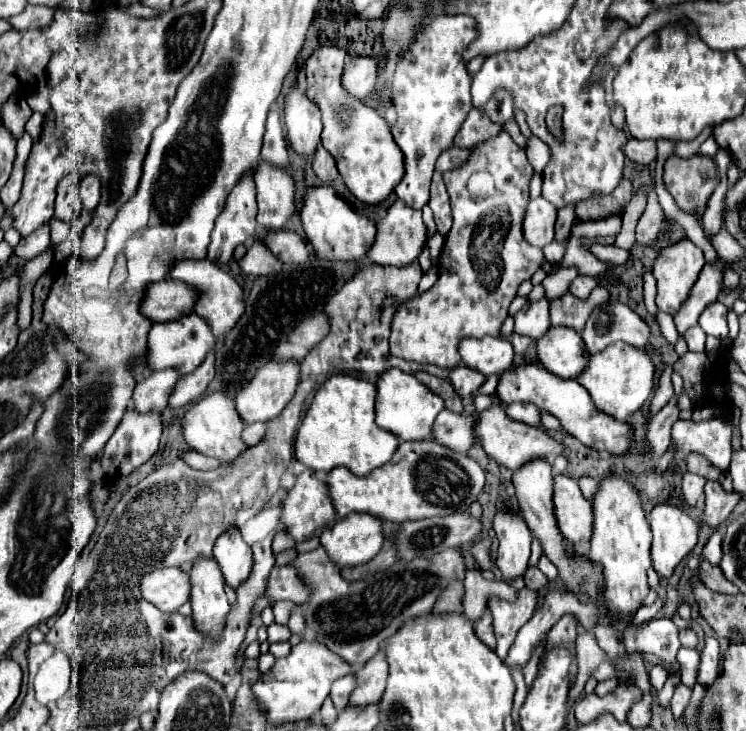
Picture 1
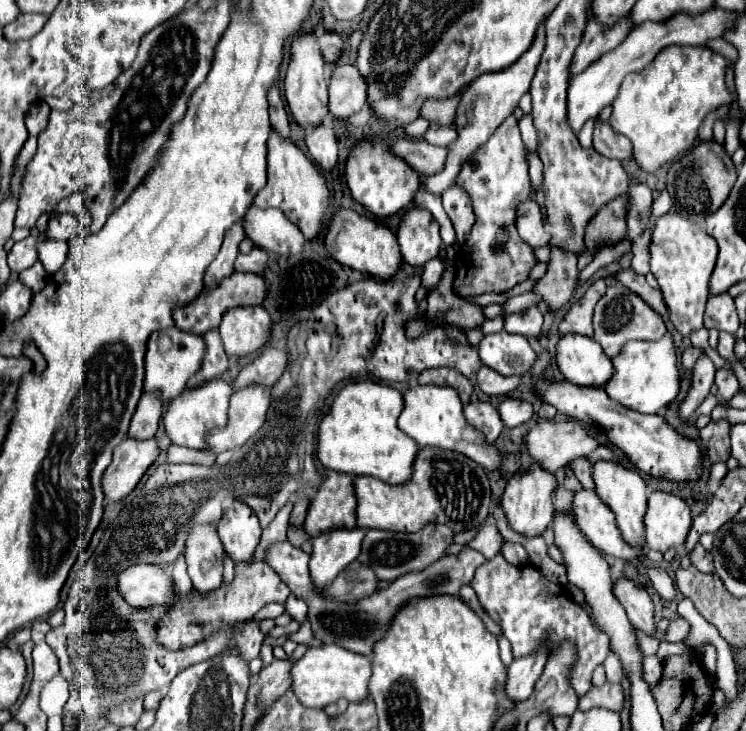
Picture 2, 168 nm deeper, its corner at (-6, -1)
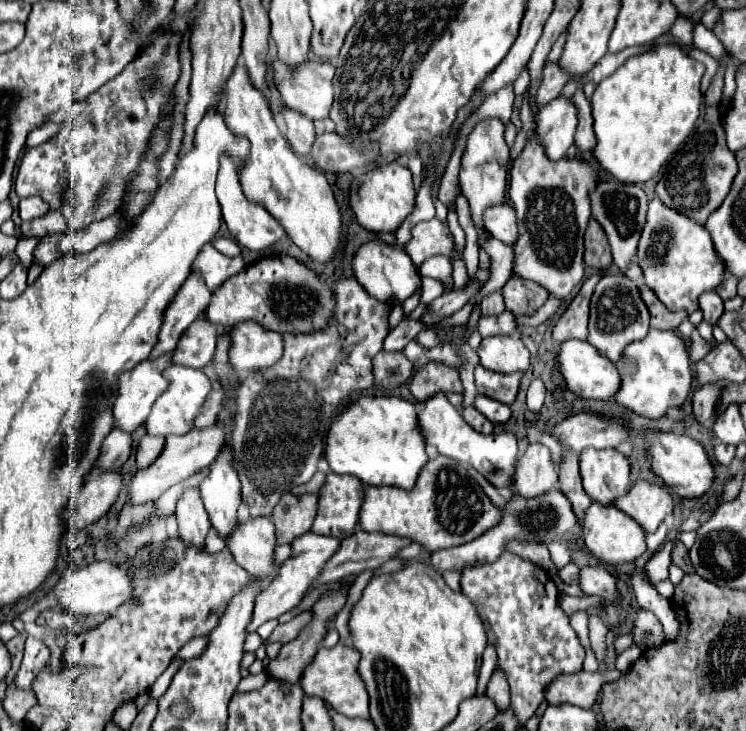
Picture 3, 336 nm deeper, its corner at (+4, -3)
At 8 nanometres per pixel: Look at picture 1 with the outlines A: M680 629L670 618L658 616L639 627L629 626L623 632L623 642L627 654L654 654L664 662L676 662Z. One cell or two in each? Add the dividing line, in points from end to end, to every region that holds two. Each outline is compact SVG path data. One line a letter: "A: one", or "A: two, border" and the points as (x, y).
A: one

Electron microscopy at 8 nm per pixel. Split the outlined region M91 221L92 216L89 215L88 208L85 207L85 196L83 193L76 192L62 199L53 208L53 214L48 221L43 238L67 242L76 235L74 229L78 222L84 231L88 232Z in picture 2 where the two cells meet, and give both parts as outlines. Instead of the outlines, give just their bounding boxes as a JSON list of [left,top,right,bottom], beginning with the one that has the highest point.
[[52,192,92,232],[43,214,78,242]]

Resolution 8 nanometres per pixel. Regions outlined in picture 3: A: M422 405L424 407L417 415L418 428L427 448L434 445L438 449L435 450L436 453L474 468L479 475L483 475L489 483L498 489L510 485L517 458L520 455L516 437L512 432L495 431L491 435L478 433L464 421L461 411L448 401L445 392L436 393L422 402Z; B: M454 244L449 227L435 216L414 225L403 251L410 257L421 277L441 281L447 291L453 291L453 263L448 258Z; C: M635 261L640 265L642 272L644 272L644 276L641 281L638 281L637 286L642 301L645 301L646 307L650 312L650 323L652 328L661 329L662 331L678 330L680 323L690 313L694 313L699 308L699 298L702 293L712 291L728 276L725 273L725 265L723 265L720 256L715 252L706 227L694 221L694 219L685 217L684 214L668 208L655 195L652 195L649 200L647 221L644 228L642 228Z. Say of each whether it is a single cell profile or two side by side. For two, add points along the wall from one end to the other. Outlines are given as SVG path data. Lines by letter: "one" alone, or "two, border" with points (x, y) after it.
A: one
B: two, border (448, 257), (440, 253), (433, 254), (426, 258), (419, 265), (418, 269)
C: two, border (641, 280), (668, 309), (672, 311), (685, 311), (688, 314)

